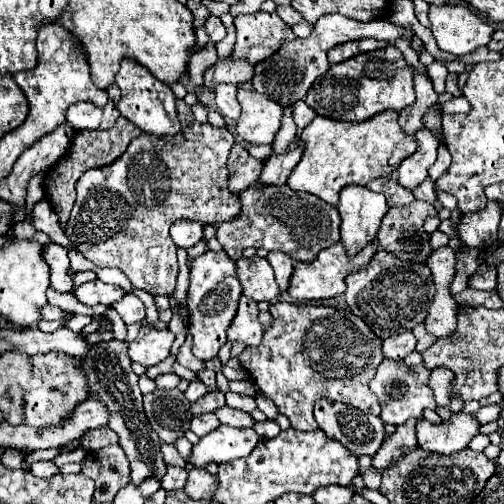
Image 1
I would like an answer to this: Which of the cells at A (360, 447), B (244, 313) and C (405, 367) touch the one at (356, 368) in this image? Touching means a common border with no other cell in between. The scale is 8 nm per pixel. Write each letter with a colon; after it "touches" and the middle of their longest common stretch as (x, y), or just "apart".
A: touches (342, 403)
B: touches (259, 343)
C: touches (373, 391)

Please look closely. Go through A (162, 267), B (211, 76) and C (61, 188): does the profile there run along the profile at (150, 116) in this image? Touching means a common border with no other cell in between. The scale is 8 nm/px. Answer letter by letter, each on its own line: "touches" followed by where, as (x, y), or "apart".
A: touches (152, 134)
B: apart
C: touches (133, 123)

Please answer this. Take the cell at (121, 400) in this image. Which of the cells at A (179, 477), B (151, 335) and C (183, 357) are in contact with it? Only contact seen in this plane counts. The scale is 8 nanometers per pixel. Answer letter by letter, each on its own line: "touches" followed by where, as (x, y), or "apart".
A: touches (163, 473)
B: touches (128, 354)
C: apart

